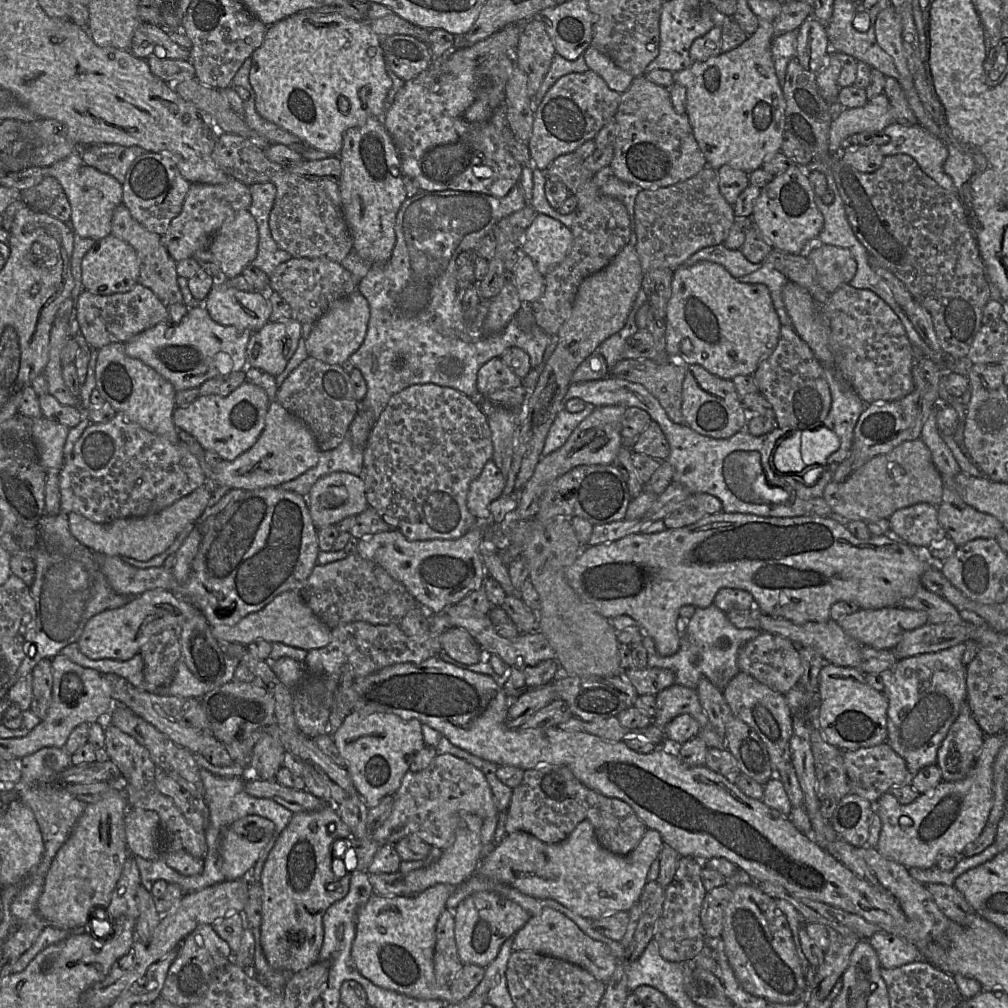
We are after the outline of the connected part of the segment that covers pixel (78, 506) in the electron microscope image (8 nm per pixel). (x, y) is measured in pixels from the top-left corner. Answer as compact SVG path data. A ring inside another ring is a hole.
M122 413L107 423L90 424L76 441L58 473L61 511L77 513L96 523L155 514L206 483L197 458L186 444L175 445L164 437L143 429Z

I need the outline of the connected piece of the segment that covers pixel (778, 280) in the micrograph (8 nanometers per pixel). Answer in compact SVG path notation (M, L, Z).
M761 263L761 267L758 270L737 278L737 281L740 283L762 283L766 285L781 325L786 327L792 326L791 319L787 314L782 300L782 290L788 279L780 271Z

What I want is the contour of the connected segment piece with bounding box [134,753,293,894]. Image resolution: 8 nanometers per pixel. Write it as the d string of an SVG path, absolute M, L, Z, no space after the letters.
M198 753L194 754L194 759L200 768L199 774L205 790L204 801L209 811L209 822L205 831L207 853L203 859L203 871L194 876L183 876L168 867L163 858L146 860L141 857L134 856L140 874L140 882L145 889L150 892L150 894L153 884L157 880L163 880L168 884L178 885L184 894L196 892L203 888L225 881L225 877L218 868L218 861L220 858L220 833L224 827L229 826L235 821L248 815L258 815L267 818L275 825L273 836L270 838L268 844L263 849L253 869L250 870L250 874L246 878L249 882L259 883L267 856L273 848L278 836L288 825L293 815L289 809L274 800L268 798L256 798L246 793L244 789L245 780L255 778L251 774L248 767L243 767L235 763L227 767L214 766Z

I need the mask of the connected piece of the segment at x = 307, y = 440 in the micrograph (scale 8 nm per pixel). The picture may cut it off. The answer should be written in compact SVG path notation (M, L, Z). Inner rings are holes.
M246 367L246 382L261 387L269 399L269 409L265 427L255 444L233 461L221 461L211 472L211 481L218 487L255 490L266 487L279 487L314 467L320 450L309 428L297 417L290 414L278 402L276 377L256 368Z

